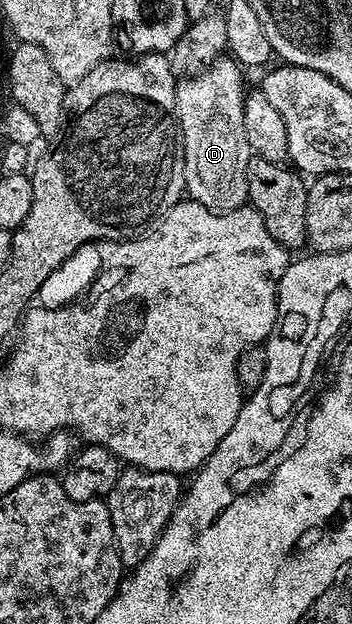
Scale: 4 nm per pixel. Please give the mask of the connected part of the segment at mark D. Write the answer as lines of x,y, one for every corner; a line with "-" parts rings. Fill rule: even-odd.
218,58
202,72
188,75
175,85
175,114
179,118
183,158
183,187
190,199
205,206
210,212
232,212
248,203
245,170
253,153
249,138
245,138
243,75
245,72
238,60

